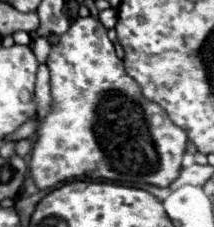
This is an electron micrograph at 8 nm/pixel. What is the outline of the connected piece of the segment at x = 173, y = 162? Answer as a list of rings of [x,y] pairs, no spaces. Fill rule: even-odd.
[[[78,18],[72,22],[66,34],[52,44],[50,56],[46,60],[50,68],[50,112],[42,118],[36,128],[34,156],[30,158],[30,174],[40,190],[56,188],[64,182],[78,178],[102,178],[110,182],[134,182],[134,184],[154,184],[170,186],[182,168],[182,156],[188,144],[186,132],[172,124],[172,120],[162,112],[158,104],[142,96],[136,80],[124,70],[122,60],[114,52],[106,28],[98,18]],[[154,116],[160,116],[160,124],[154,128]]]

